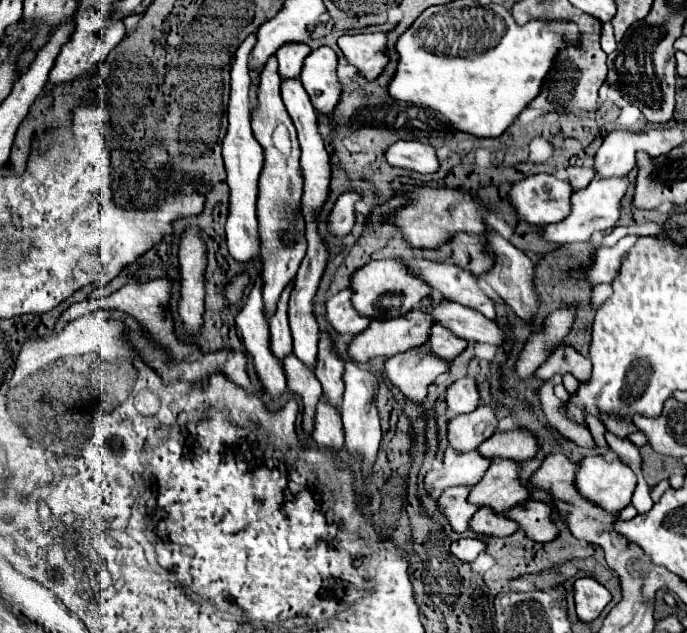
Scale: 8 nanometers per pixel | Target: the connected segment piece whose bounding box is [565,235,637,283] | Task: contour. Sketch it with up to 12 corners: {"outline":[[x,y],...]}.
{"outline":[[637,235],[599,247],[587,265],[569,267],[575,281],[611,283]]}

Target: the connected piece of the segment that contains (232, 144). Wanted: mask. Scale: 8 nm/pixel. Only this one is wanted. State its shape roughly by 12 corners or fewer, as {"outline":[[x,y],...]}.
{"outline":[[235,51],[223,161],[229,185],[227,245],[237,261],[259,251],[257,181],[263,149],[251,133],[247,57]]}

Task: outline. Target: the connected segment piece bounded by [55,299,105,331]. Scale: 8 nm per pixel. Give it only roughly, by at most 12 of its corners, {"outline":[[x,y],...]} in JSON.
{"outline":[[99,301],[75,303],[59,317],[55,331],[75,321],[77,317],[101,310]]}

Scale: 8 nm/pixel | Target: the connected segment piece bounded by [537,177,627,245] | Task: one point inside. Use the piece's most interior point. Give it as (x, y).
(596, 208)

